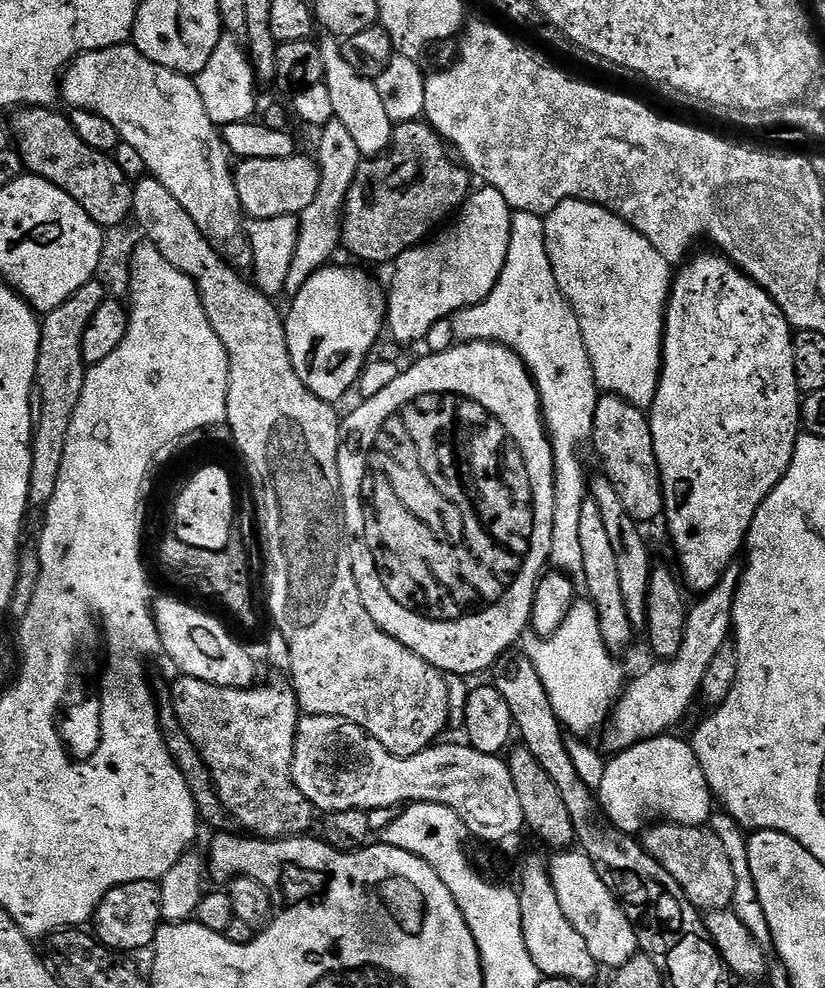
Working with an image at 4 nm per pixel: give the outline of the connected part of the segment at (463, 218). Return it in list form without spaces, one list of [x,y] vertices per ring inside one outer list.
[[[487,186],[477,187],[468,193],[468,197],[460,205],[458,215],[451,221],[452,225],[449,223],[423,244],[417,244],[415,248],[403,252],[391,269],[392,289],[389,287],[386,292],[387,335],[401,346],[419,345],[434,322],[455,317],[464,308],[486,299],[502,274],[502,266],[506,266],[513,215],[513,208],[508,205],[506,198],[502,198],[502,194],[498,194],[498,190]]]

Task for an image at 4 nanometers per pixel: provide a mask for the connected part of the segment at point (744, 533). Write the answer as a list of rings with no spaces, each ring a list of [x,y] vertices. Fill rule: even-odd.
[[[712,252],[706,253],[705,256],[693,255],[683,265],[685,268],[675,273],[672,290],[668,293],[668,306],[664,313],[664,350],[660,365],[660,381],[648,416],[648,425],[654,438],[654,454],[658,458],[658,470],[664,491],[662,520],[663,523],[668,523],[668,536],[676,547],[676,560],[680,563],[678,572],[682,577],[683,587],[689,593],[696,592],[695,594],[714,590],[714,586],[718,586],[718,582],[724,577],[725,570],[737,559],[736,555],[739,552],[741,555],[748,539],[748,531],[754,522],[754,514],[758,514],[770,490],[774,490],[774,486],[778,486],[778,482],[786,474],[794,458],[796,438],[802,432],[800,426],[802,393],[794,374],[794,346],[792,345],[794,329],[774,302],[774,298],[770,298],[770,294],[766,294],[762,286],[755,284],[727,256]]]

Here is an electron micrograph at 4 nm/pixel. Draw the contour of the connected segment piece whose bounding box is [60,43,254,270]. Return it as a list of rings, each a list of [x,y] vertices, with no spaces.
[[[126,43],[106,50],[90,50],[74,57],[62,73],[60,91],[62,100],[72,104],[73,109],[90,110],[102,114],[106,122],[114,122],[114,130],[118,130],[121,141],[134,146],[141,154],[151,179],[162,182],[162,186],[178,198],[182,210],[198,222],[198,230],[211,240],[217,252],[233,268],[245,270],[253,267],[252,242],[246,231],[244,208],[238,198],[233,165],[228,165],[230,153],[224,147],[217,125],[212,123],[210,114],[206,114],[206,106],[202,106],[202,94],[198,94],[195,79],[150,62],[150,58],[143,56],[135,46]]]

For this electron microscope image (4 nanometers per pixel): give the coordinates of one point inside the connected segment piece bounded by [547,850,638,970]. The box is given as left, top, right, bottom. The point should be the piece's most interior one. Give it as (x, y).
(597, 914)

